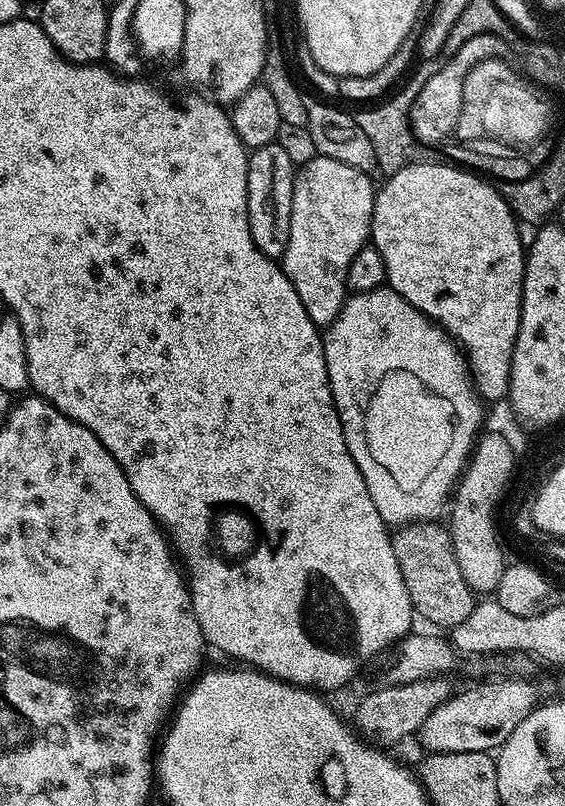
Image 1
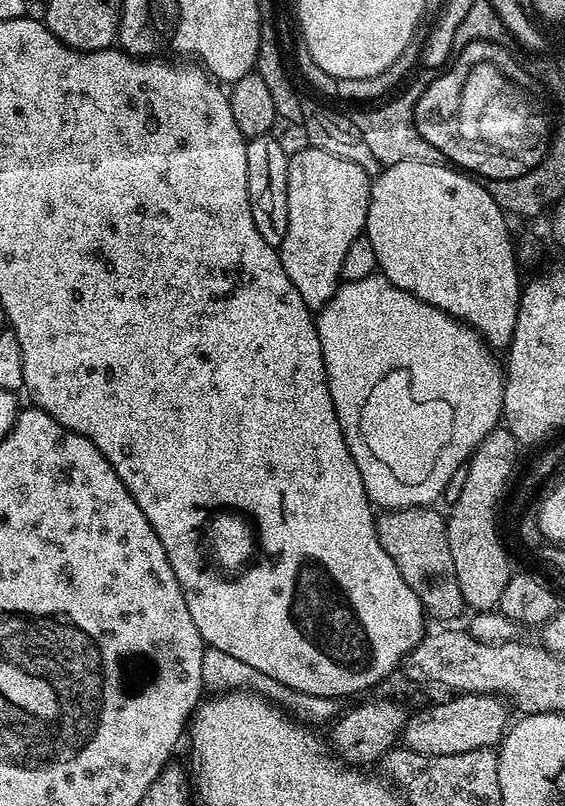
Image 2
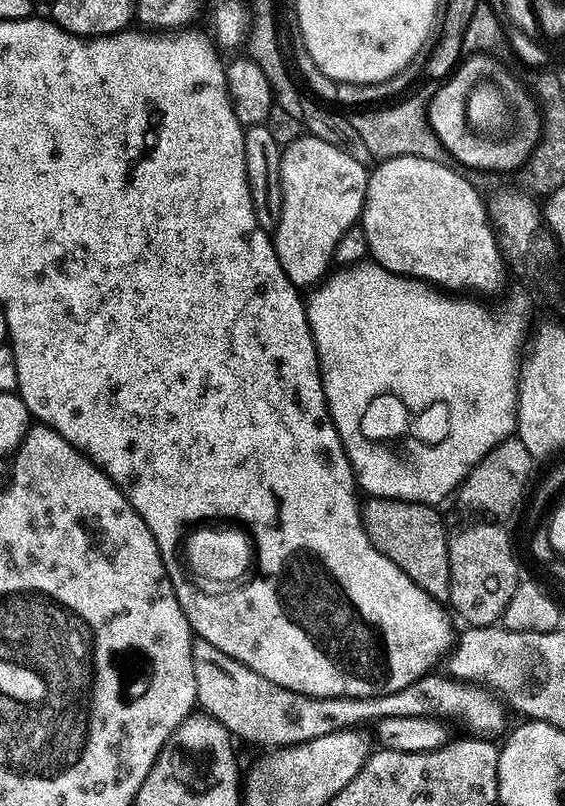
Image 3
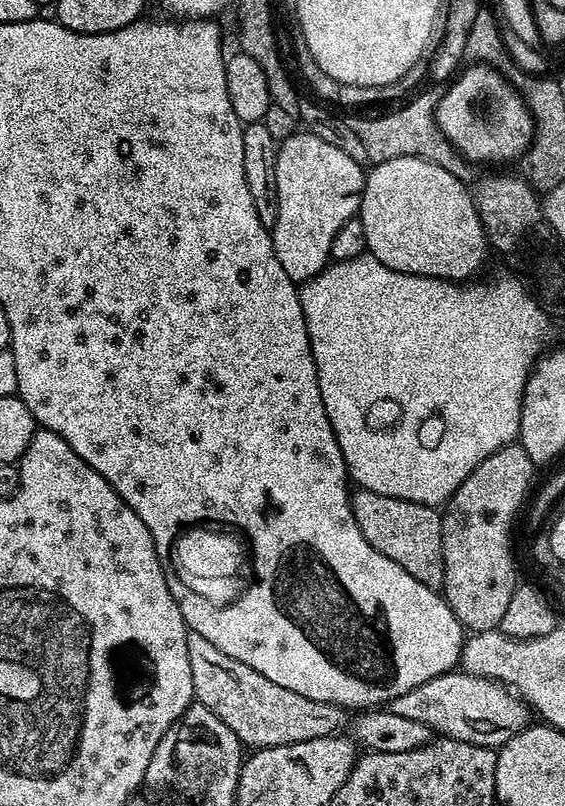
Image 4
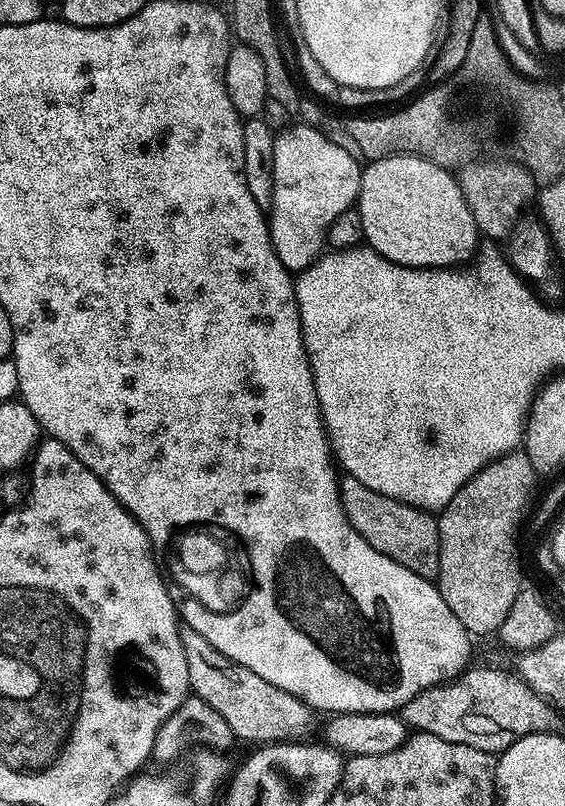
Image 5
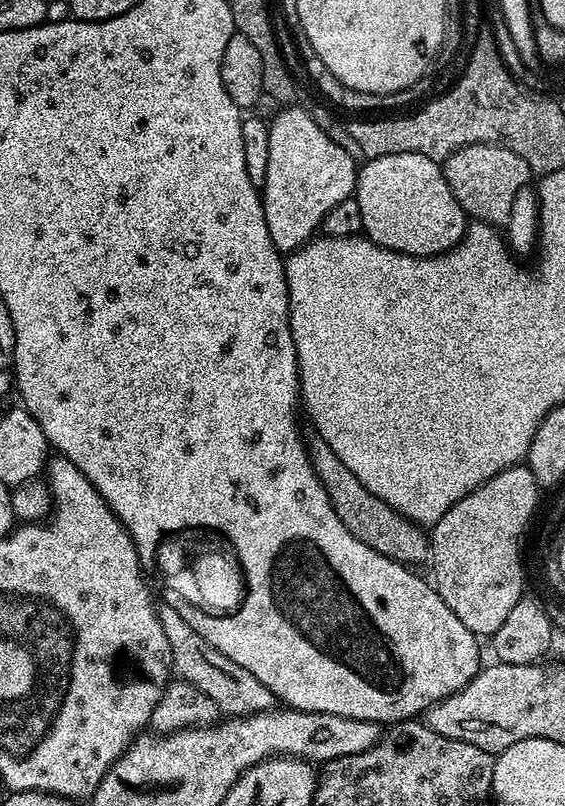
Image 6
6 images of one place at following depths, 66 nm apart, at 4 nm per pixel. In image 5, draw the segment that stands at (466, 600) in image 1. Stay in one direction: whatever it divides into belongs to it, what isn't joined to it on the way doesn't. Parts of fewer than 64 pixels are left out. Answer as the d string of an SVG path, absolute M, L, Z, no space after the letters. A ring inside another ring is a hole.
M344 474L339 477L340 501L342 510L354 530L378 554L386 554L398 566L406 566L406 570L414 570L422 578L435 581L438 574L438 558L440 557L440 539L438 538L437 517L415 508L406 502L398 502L394 498L386 498L386 494L378 494L378 490L370 490L370 486L362 486L358 478Z

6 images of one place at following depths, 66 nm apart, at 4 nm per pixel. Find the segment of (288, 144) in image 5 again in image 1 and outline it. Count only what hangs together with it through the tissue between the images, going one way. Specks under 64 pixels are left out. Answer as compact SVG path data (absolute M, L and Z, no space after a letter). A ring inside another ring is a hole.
M319 154L299 165L296 173L294 206L290 214L290 242L282 257L282 267L286 278L290 278L290 286L298 290L298 298L302 298L306 314L310 314L310 318L321 330L327 329L328 325L338 318L349 295L346 274L350 270L350 262L354 262L354 254L358 254L358 250L362 250L369 243L372 234L372 211L376 201L376 188L372 179L369 173L354 170L354 166L346 166L346 162L338 162L334 158Z

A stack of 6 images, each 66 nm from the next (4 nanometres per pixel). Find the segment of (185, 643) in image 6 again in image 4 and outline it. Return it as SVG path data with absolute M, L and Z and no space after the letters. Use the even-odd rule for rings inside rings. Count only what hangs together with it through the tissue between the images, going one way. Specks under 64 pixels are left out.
M189 631L186 646L190 654L190 678L194 678L195 703L218 714L218 718L234 730L241 745L253 744L251 747L259 750L297 744L337 735L340 727L349 723L349 709L330 702L314 702L302 694L294 694L294 690L286 690L286 686L278 686L278 682L270 682L270 678L246 666L246 662L222 654L222 650L218 650L214 642L202 638L202 634Z

